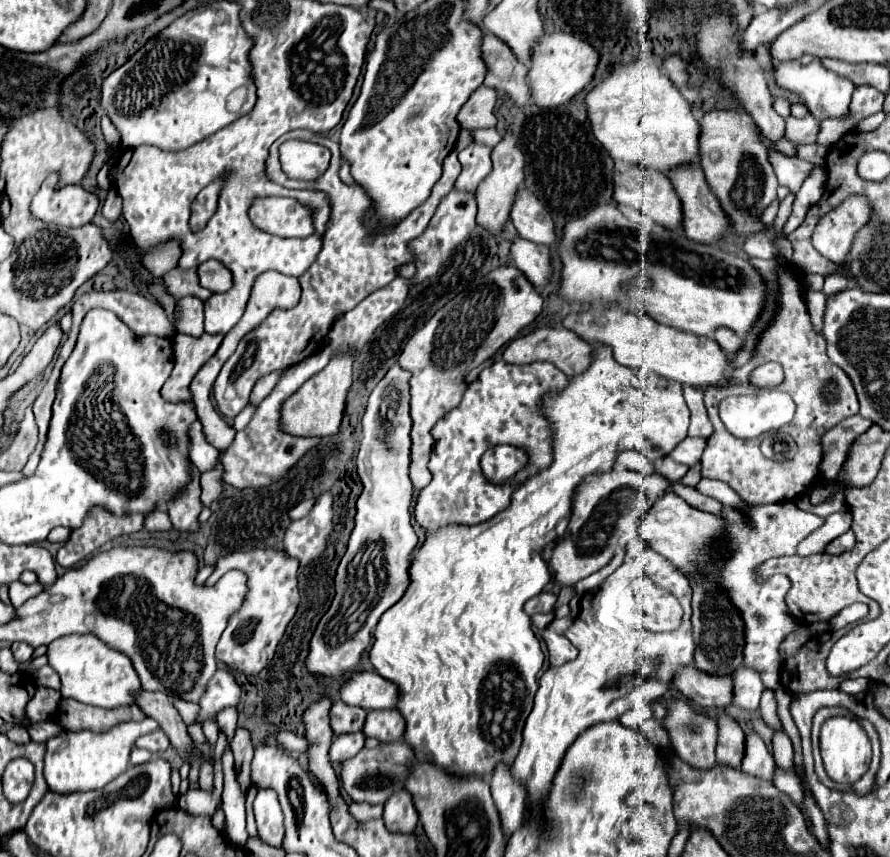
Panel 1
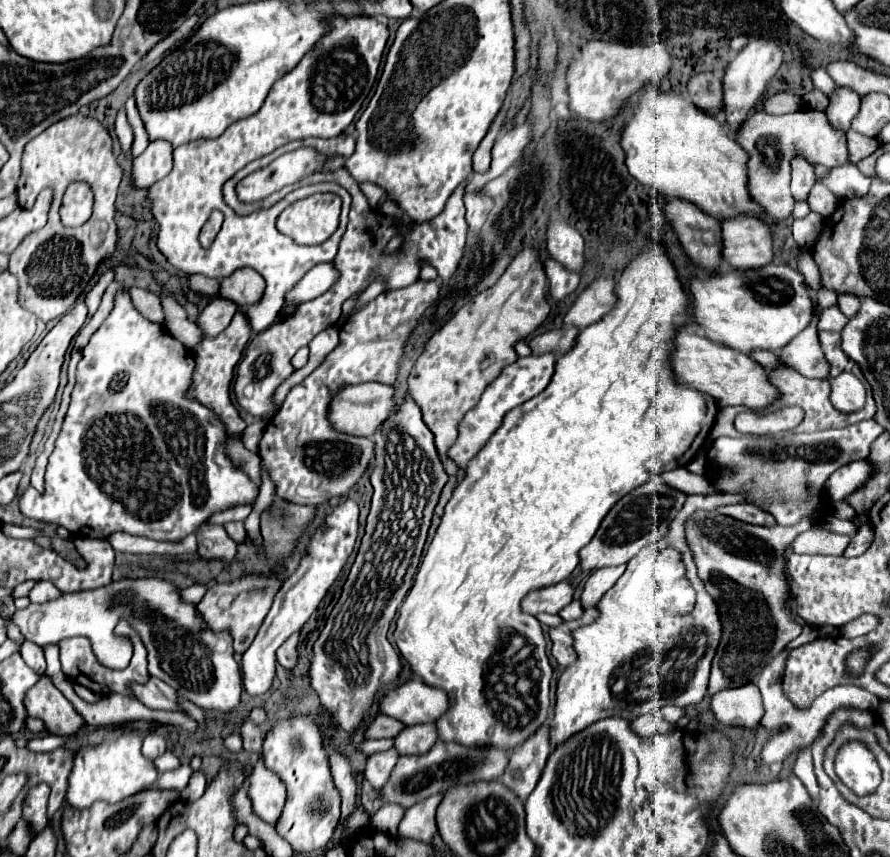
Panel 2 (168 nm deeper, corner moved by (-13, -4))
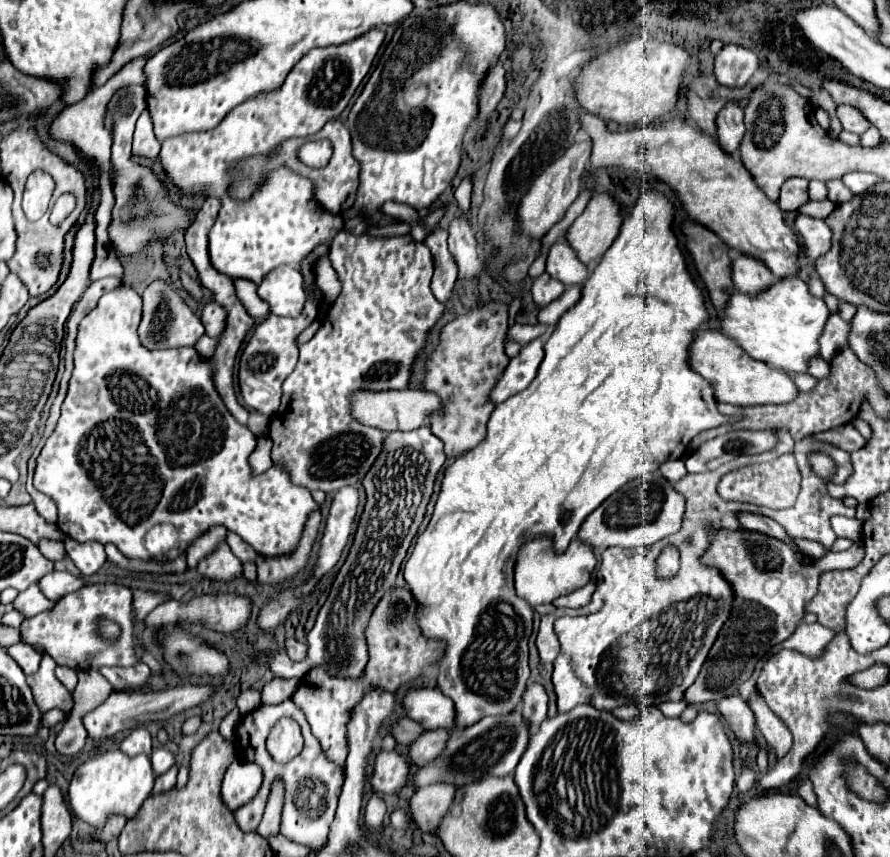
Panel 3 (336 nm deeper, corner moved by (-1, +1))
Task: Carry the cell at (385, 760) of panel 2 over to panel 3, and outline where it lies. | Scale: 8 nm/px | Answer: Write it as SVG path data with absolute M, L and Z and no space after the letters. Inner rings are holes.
M380 751L374 759L374 773L370 777L370 785L376 793L396 793L400 787L406 787L410 779L410 767L402 755L396 751Z

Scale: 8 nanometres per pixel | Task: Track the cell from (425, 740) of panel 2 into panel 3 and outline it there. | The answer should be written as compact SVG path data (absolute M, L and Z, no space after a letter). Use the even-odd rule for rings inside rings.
M424 729L422 737L418 737L418 741L414 741L414 745L408 747L410 763L424 765L430 759L436 759L444 749L446 739L448 739L446 729Z

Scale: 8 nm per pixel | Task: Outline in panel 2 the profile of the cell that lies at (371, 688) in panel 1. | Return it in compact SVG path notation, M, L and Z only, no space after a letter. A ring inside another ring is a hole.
M420 678L396 686L380 702L380 710L386 716L394 716L406 726L436 722L448 710L448 694L440 688L426 686Z

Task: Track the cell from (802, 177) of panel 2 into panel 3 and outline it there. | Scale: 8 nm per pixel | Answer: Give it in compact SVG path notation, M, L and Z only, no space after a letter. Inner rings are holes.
M790 177L782 185L778 205L782 211L796 211L800 205L808 203L808 179Z

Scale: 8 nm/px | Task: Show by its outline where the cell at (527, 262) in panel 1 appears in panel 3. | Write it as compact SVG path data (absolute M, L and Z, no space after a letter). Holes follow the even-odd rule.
M542 273L532 281L532 297L540 307L546 307L554 299L558 299L564 293L564 285L560 281L554 281L548 277L548 273Z

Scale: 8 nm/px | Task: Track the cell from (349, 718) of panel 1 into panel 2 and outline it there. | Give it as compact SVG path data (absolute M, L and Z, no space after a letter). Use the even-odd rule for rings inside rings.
M380 714L370 724L370 730L366 732L366 738L396 738L404 728L406 728L404 722Z

